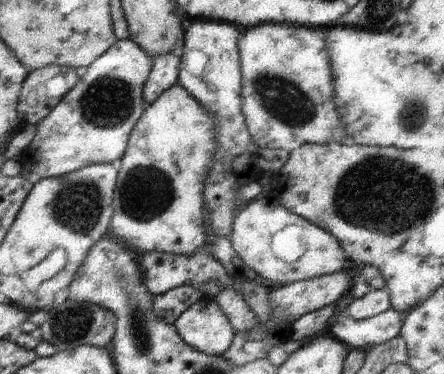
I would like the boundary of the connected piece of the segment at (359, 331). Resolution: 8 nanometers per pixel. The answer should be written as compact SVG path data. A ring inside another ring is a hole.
M390 308L372 318L356 320L344 313L337 313L333 321L332 334L349 348L356 349L370 344L384 344L401 334L403 314Z

